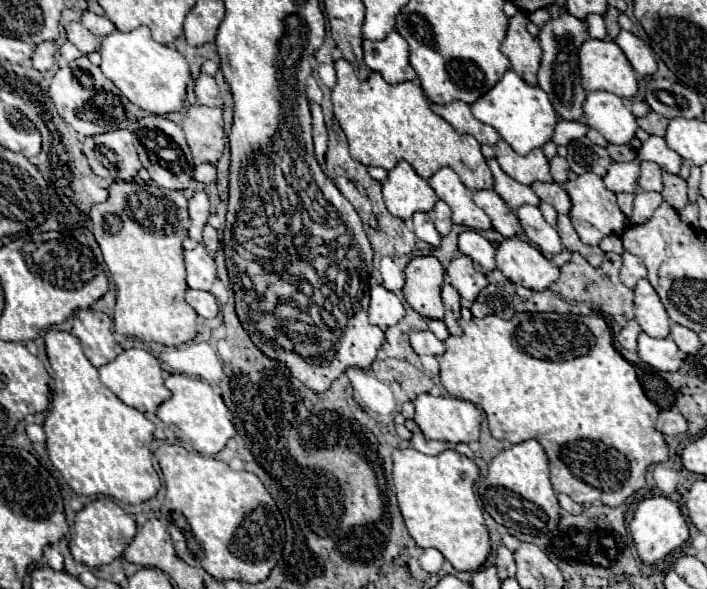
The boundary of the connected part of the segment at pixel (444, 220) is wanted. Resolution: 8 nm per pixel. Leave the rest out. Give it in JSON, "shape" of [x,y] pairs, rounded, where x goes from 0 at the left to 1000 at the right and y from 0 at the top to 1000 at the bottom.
{"shape":[[[618,341],[615,351],[607,358],[607,368],[610,375],[615,379],[615,389],[624,396],[624,399],[635,399],[638,392],[638,355],[627,345],[627,341]]]}

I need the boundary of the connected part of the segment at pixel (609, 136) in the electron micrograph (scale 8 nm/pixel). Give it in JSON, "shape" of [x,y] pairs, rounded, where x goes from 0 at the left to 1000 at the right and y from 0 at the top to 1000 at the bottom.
{"shape":[[[856,154],[830,158],[825,188],[830,212],[844,219],[861,243],[881,246],[898,233],[901,202],[878,165]]]}

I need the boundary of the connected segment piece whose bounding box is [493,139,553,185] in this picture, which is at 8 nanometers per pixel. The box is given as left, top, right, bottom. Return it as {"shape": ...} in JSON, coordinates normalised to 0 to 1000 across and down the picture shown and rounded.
{"shape":[[[711,236],[703,239],[697,253],[700,253],[700,270],[706,273],[709,287],[717,297],[723,297],[728,307],[740,314],[751,314],[754,307],[768,307],[768,311],[782,307],[777,297],[777,273],[765,253],[754,253],[745,263],[734,263]]]}

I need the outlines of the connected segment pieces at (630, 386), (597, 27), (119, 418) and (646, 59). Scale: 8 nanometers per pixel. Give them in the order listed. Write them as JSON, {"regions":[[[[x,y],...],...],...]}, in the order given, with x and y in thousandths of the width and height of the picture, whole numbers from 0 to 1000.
{"regions":[[[[728,531],[726,542],[714,545],[703,535],[689,535],[683,542],[649,542],[649,552],[655,559],[655,569],[652,572],[632,572],[629,576],[629,599],[624,606],[615,606],[621,613],[621,623],[624,623],[624,654],[632,660],[635,671],[641,674],[649,674],[649,677],[658,677],[658,681],[666,681],[672,684],[675,691],[680,691],[689,705],[689,715],[692,715],[692,732],[700,745],[714,745],[720,752],[737,752],[737,749],[745,749],[745,745],[757,745],[768,756],[774,776],[777,776],[777,789],[779,789],[779,823],[788,837],[799,837],[805,840],[813,854],[853,854],[853,857],[861,857],[861,861],[873,861],[878,857],[887,844],[893,844],[898,834],[909,830],[912,827],[912,803],[915,803],[915,793],[921,786],[935,786],[935,783],[943,783],[943,756],[941,756],[941,745],[938,739],[926,728],[926,715],[929,715],[929,705],[932,705],[932,691],[926,684],[921,684],[904,647],[901,647],[901,633],[898,633],[898,623],[867,589],[867,572],[864,572],[864,559],[859,555],[859,548],[853,545],[850,535],[793,535],[793,531],[762,531],[762,535],[754,535],[754,531]]],[[[836,22],[836,25],[827,29],[825,36],[827,36],[827,42],[830,42],[830,56],[833,56],[833,63],[839,63],[839,66],[856,66],[856,63],[859,63],[856,36],[853,36],[850,25]]],[[[66,562],[64,589],[78,630],[72,694],[61,718],[72,786],[112,840],[151,840],[185,857],[219,844],[228,827],[211,766],[219,722],[140,647],[137,626],[120,606],[115,579],[106,569]]],[[[878,53],[870,66],[870,73],[878,80],[878,87],[887,93],[890,107],[904,127],[924,127],[929,121],[929,98],[922,81],[907,70],[901,59],[890,53]]]]}

